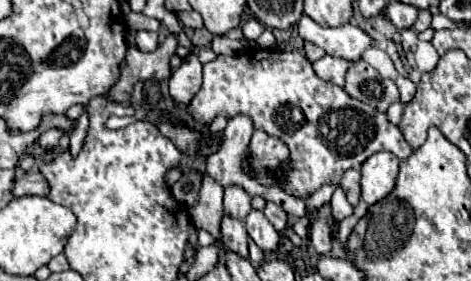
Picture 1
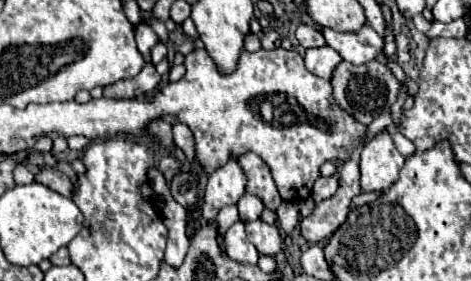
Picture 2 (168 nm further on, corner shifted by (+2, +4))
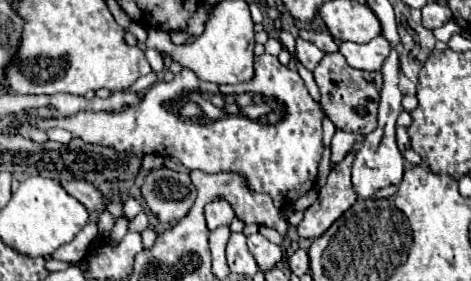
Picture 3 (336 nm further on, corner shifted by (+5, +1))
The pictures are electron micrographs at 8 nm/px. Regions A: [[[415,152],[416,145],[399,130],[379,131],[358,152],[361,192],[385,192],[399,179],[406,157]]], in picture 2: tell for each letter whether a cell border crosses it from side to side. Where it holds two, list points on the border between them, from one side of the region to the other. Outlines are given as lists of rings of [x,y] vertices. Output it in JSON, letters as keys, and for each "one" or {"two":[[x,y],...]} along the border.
{"A":{"two":[[391,129],[390,137],[394,146],[405,158]]}}

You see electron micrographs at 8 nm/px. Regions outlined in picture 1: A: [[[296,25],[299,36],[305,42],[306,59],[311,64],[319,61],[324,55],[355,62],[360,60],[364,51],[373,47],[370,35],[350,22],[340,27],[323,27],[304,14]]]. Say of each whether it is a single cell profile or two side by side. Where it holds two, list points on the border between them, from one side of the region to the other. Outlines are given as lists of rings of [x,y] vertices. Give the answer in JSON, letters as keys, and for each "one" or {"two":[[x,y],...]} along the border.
{"A":{"two":[[305,42],[316,44],[326,54]]}}

